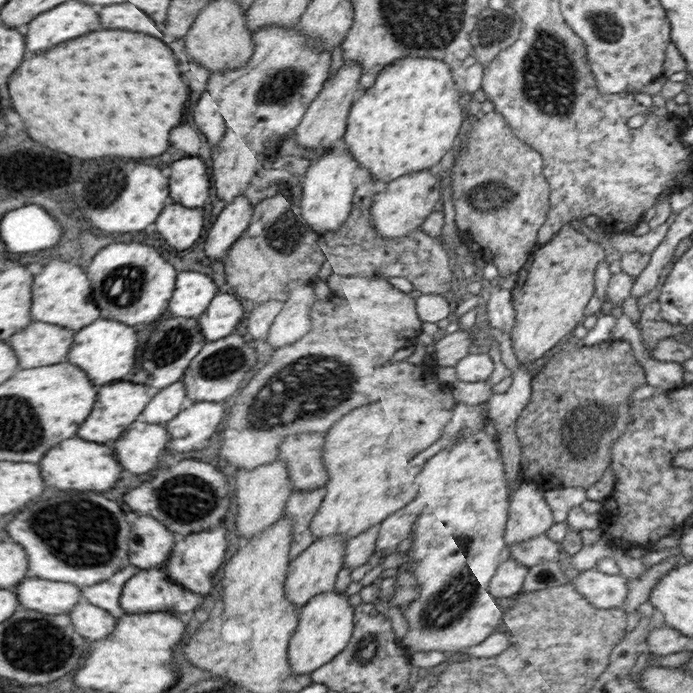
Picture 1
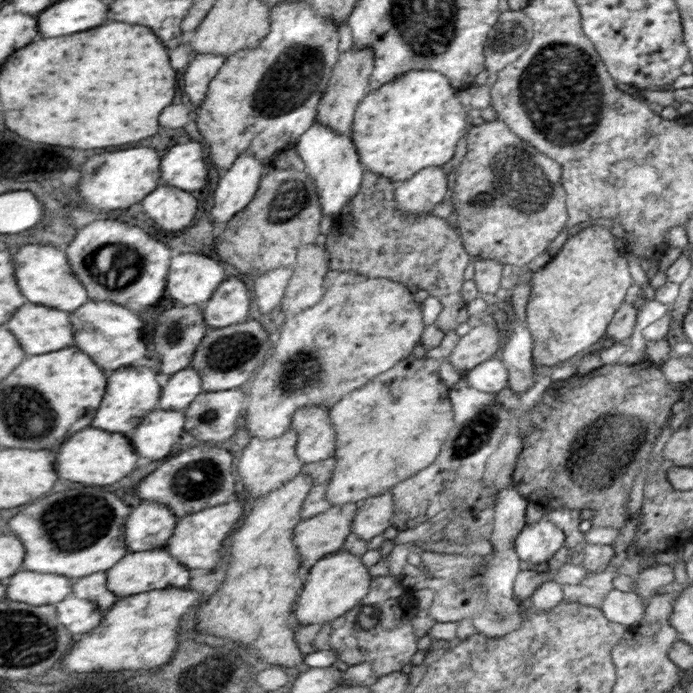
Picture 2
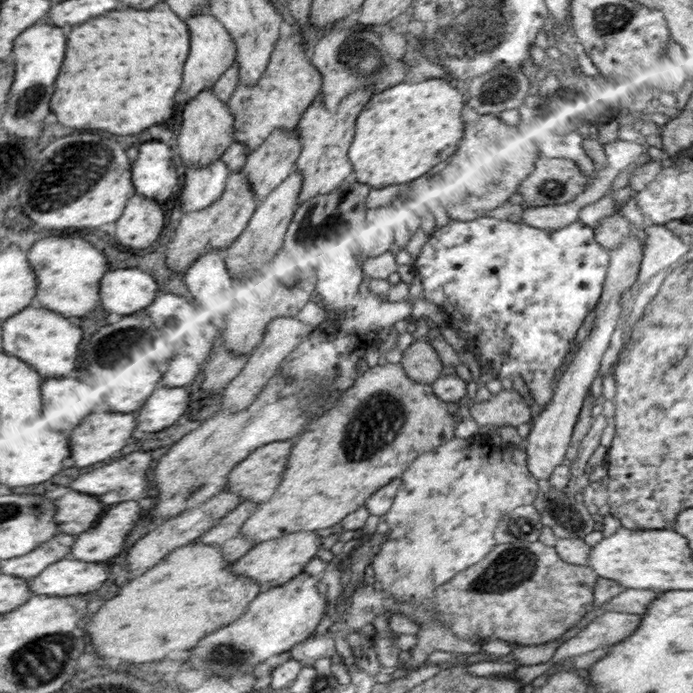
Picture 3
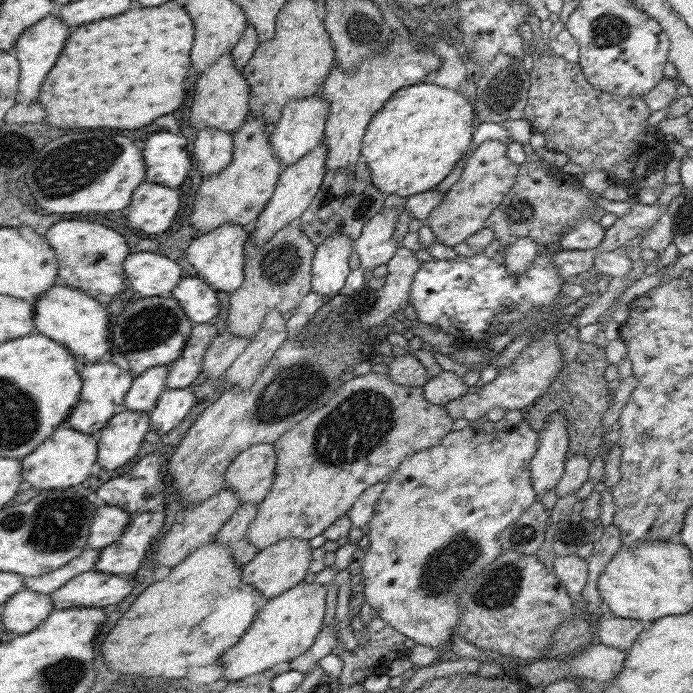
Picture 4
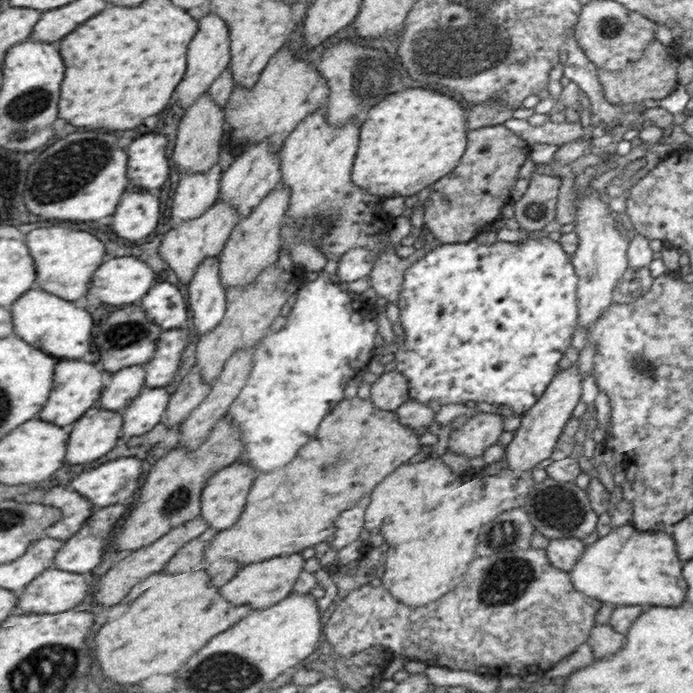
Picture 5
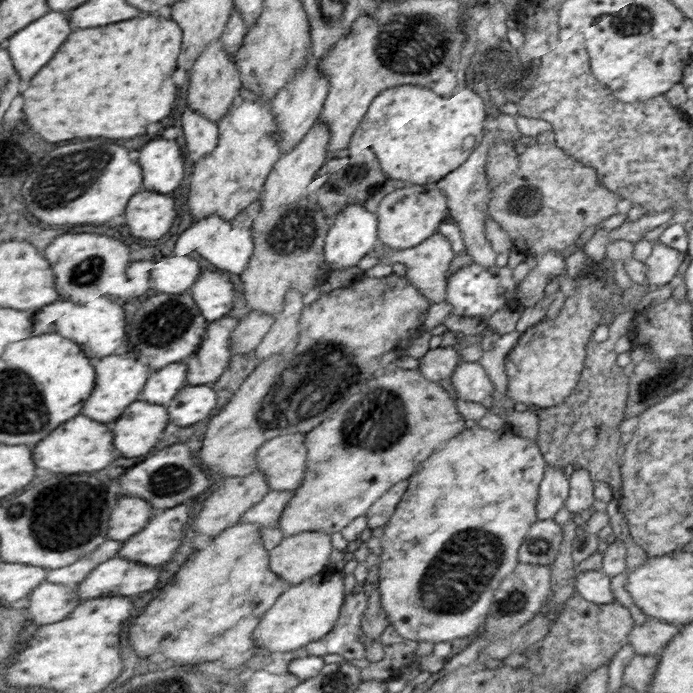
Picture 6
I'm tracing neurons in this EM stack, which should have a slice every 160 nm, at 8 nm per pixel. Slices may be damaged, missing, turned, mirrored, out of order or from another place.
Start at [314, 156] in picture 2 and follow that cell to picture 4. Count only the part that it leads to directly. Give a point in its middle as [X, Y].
[332, 263]

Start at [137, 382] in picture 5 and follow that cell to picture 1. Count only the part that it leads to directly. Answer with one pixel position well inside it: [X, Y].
[166, 405]

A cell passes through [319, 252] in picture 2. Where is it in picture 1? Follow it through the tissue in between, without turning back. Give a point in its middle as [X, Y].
[294, 322]

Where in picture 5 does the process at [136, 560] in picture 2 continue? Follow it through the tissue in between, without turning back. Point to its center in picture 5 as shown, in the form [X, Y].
[62, 591]

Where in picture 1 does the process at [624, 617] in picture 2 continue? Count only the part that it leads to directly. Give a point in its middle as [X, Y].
[605, 591]

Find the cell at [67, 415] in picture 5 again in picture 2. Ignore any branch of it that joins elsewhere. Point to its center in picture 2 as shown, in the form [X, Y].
[133, 394]

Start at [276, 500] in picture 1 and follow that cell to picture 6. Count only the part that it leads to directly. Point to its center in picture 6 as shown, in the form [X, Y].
[227, 507]

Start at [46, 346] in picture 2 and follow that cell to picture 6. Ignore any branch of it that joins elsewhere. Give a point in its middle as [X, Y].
[0, 328]

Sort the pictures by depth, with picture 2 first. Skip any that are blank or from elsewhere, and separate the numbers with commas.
2, 1, 6, 4, 3, 5

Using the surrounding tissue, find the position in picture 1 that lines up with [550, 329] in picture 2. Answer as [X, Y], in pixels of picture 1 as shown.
[535, 318]

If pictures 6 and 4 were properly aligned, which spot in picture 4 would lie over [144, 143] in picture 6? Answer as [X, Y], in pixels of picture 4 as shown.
[153, 136]

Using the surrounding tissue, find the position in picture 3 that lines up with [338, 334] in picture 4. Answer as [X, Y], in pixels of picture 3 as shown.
[357, 319]

